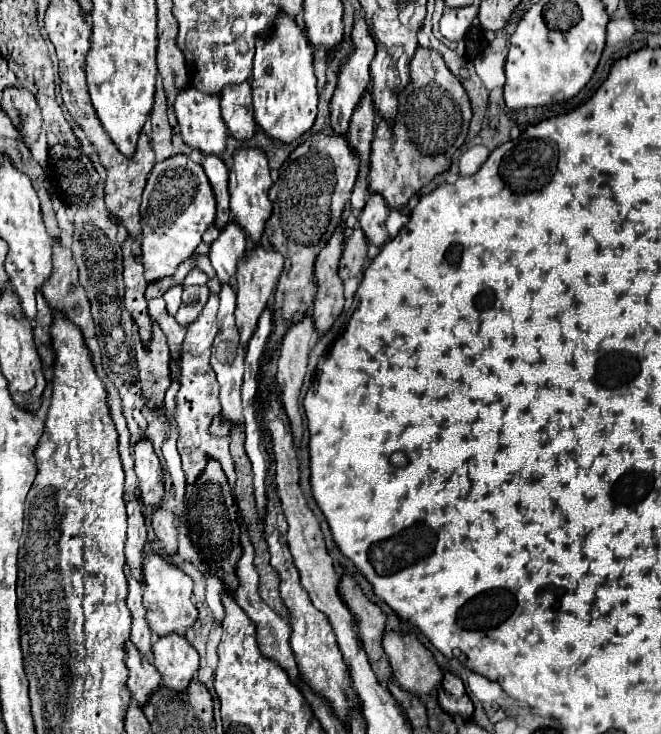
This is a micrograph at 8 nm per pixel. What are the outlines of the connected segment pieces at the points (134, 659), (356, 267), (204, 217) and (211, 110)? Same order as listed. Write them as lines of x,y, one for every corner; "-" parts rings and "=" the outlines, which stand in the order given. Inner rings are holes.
126,642
126,660
124,662
130,672
128,688
132,692
132,698
138,700
140,706
144,706
148,696
160,686
160,674
148,658
142,658
142,654
138,654
138,650
134,650
134,646
130,642
=
356,228
344,244
342,266
346,266
352,276
358,276
368,266
368,242
360,228
=
184,154
156,162
144,188
140,214
144,228
142,260
146,280
156,282
166,276
174,276
176,268
194,254
196,246
202,242
202,234
214,224
216,218
214,192
202,164
=
188,86
186,90
182,90
178,94
176,104
174,104
174,112
176,112
178,124
180,124
180,134
192,150
198,150
202,154
222,156
222,152
226,150
228,130
226,130
226,124
220,116
220,98
218,96
208,96
208,94
202,94
200,90
196,90
194,86

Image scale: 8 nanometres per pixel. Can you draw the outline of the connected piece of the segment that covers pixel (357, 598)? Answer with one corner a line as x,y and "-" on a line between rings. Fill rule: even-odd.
348,572
342,574
338,592
340,592
342,600
346,602
346,606
350,608
350,612
356,616
358,636
360,636
360,640
364,644
364,650
366,650
366,654
370,658
372,670
376,672
380,684
382,686
388,686
388,680
392,676
392,670
390,670
386,652
382,648
384,622
386,622
384,612
362,594
362,590
356,584
356,580

